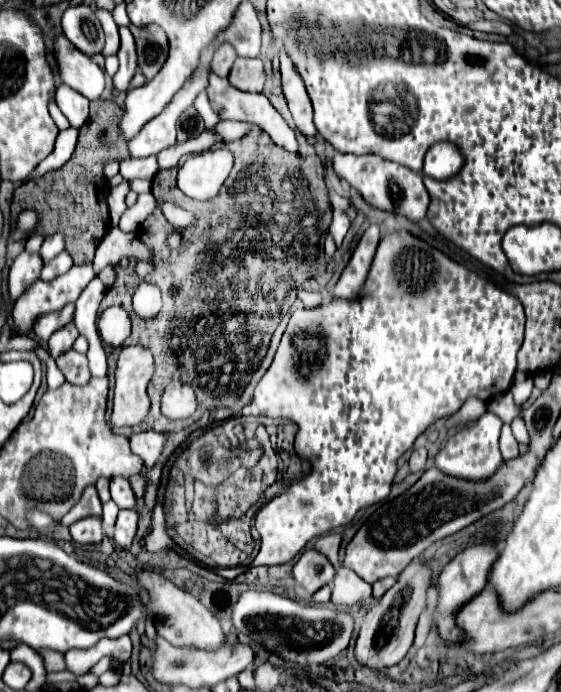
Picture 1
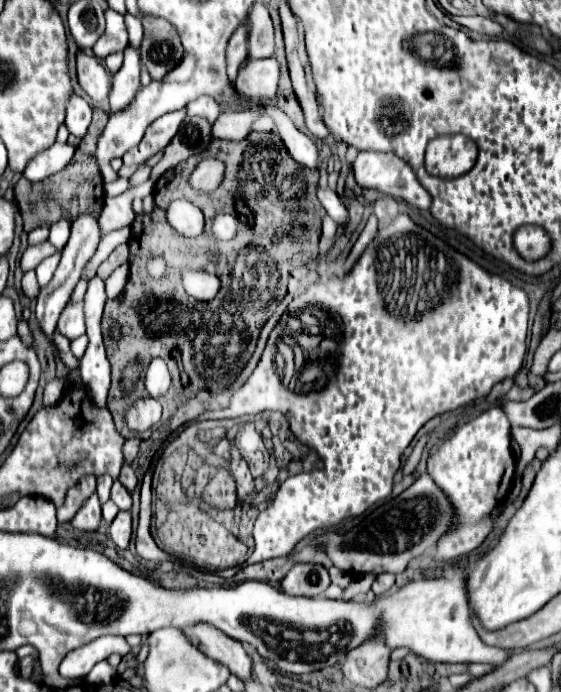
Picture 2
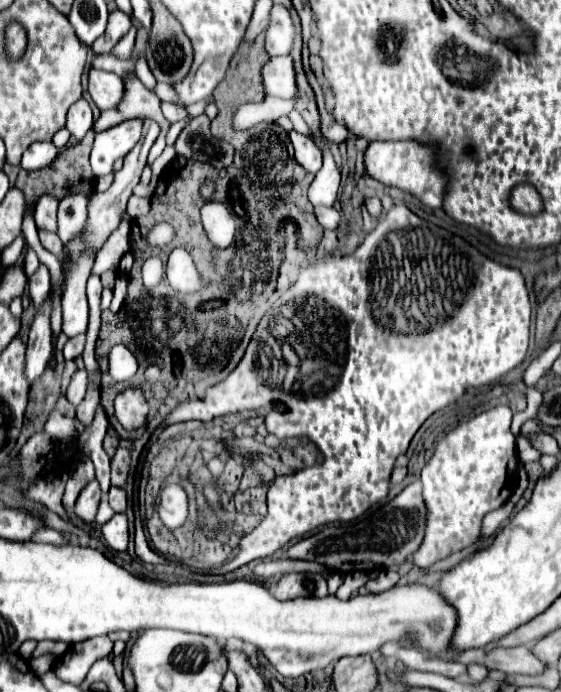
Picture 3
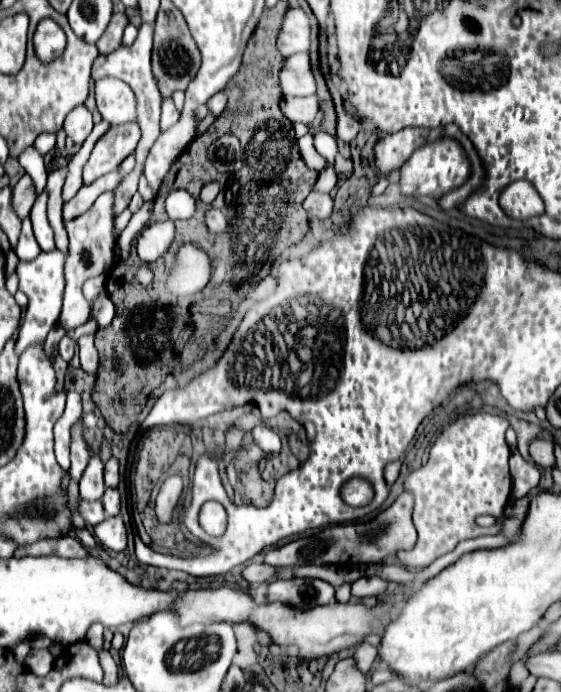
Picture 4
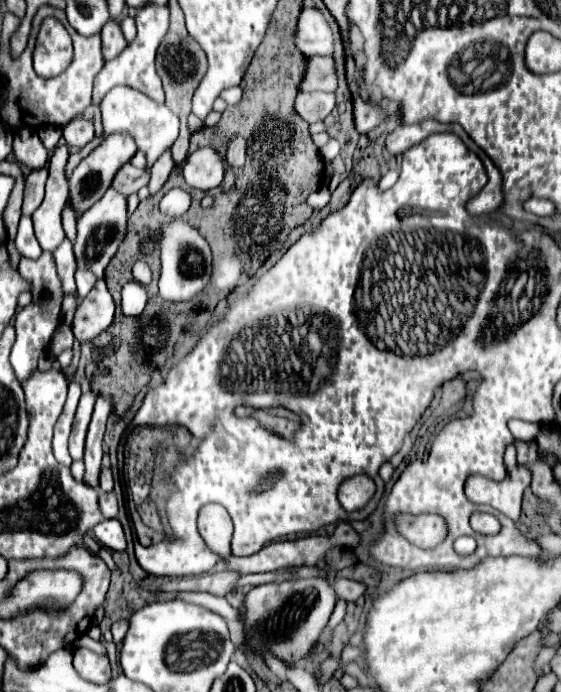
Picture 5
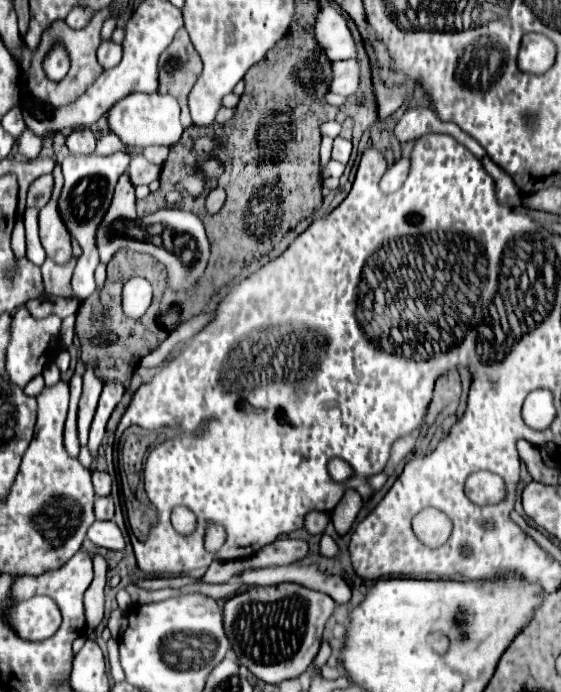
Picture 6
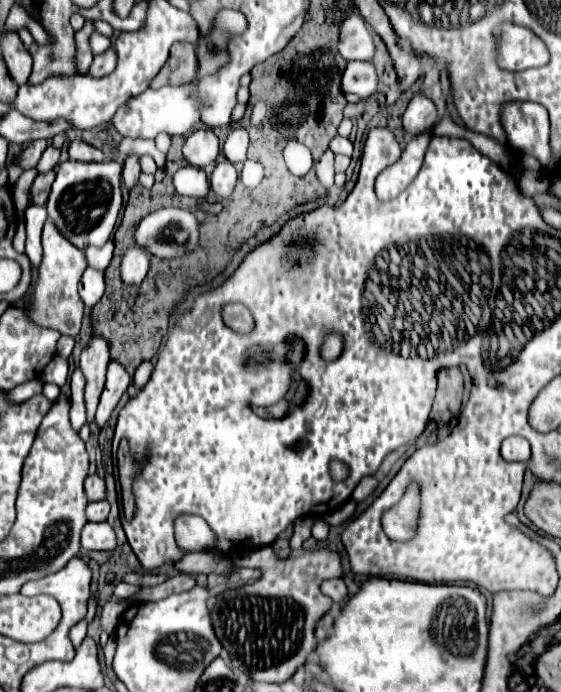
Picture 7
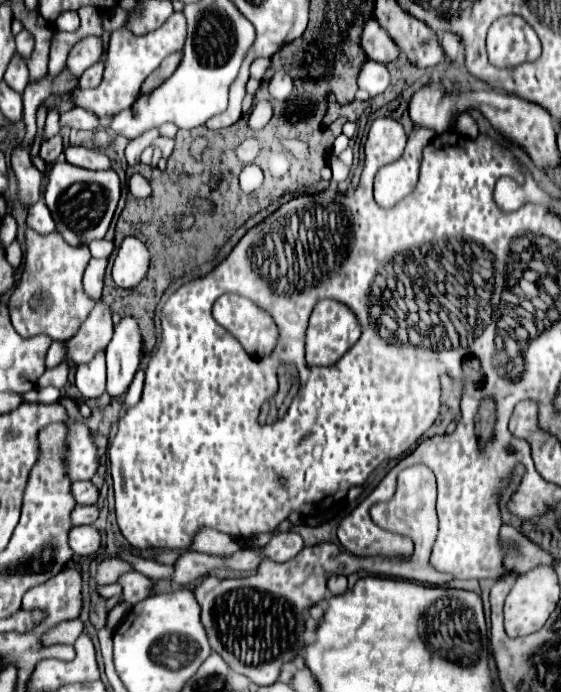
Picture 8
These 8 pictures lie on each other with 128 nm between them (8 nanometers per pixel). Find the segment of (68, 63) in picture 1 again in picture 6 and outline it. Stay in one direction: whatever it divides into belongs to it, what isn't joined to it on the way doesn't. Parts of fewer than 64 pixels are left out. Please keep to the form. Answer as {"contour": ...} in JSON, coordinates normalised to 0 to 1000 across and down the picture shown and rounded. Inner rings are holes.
{"contour":[[[232,136],[221,145],[210,145],[193,159],[193,182],[217,205],[253,214],[271,208],[303,214],[324,197],[317,147],[310,139],[289,139],[289,136]]]}

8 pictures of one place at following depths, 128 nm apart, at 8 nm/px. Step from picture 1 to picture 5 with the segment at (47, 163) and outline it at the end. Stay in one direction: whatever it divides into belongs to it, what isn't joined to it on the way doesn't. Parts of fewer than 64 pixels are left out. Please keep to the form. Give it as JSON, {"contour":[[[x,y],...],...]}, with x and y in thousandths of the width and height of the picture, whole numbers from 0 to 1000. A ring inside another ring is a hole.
{"contour":[[[78,182],[68,188],[68,197],[71,197],[75,208],[82,211],[82,217],[96,217],[103,202],[111,199],[111,185],[107,182]]]}

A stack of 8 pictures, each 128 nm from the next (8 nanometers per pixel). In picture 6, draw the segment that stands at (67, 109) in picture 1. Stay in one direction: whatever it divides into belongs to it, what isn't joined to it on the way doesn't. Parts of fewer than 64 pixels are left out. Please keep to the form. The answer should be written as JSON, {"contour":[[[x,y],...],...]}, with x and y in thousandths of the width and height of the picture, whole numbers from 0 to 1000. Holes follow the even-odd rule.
{"contour":[[[160,185],[128,188],[118,199],[118,211],[128,223],[164,223],[168,211],[171,211],[171,199]]]}

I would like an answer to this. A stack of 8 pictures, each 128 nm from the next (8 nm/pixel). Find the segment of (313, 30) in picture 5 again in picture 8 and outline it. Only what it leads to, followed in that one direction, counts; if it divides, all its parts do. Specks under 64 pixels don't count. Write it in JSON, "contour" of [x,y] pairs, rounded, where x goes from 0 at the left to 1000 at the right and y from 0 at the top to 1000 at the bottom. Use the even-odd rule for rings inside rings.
{"contour":[[[656,26],[652,35],[649,35],[649,40],[645,40],[642,69],[649,72],[652,84],[681,90],[681,92],[706,87],[706,81],[713,78],[713,72],[695,58],[695,52],[688,49],[688,43],[681,43],[677,35],[667,26]]]}

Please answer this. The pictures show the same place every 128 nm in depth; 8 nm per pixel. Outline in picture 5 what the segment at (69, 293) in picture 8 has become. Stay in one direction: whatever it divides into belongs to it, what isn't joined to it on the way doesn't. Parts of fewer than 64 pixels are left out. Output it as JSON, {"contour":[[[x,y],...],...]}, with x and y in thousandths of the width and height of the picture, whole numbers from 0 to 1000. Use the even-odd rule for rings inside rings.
{"contour":[[[111,208],[96,217],[86,237],[89,251],[82,263],[82,283],[75,295],[64,301],[64,306],[57,309],[64,344],[75,361],[89,361],[89,364],[96,364],[118,341],[111,332],[111,318],[107,318],[111,301],[121,289],[121,263],[114,257],[118,231],[121,231],[121,211]]]}

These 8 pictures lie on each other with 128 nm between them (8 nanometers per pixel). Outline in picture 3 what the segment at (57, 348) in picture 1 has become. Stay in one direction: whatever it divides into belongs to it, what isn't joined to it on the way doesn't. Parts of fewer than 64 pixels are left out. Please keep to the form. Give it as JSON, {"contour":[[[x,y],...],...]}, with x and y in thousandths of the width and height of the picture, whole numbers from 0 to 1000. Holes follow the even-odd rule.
{"contour":[[[143,341],[125,347],[118,355],[118,367],[128,382],[118,399],[118,416],[111,425],[111,480],[121,488],[153,480],[157,471],[157,436],[153,436],[153,405],[160,399],[160,387],[168,382],[171,367],[153,367],[146,358]]]}

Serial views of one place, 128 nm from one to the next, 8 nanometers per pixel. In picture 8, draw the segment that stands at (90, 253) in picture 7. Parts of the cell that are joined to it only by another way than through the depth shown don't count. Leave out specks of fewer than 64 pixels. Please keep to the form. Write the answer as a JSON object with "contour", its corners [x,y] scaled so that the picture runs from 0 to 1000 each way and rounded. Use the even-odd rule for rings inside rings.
{"contour":[[[168,347],[157,353],[168,373],[193,373],[203,361],[203,353],[196,347]]]}

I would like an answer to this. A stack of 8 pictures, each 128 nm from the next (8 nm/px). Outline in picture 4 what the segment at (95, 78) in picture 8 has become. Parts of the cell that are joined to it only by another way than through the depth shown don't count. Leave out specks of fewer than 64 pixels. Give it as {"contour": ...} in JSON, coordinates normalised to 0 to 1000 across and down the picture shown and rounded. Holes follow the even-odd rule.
{"contour":[[[203,17],[200,20],[200,29],[189,40],[189,46],[182,49],[182,55],[171,61],[171,69],[178,78],[196,78],[203,75],[207,69],[214,69],[214,61],[217,61],[217,46],[228,35],[228,23],[221,17]]]}

